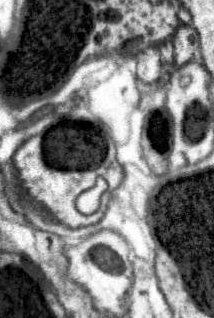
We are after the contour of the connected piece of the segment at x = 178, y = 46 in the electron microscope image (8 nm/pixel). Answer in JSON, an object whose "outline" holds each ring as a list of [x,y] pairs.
{"outline":[[[182,24],[174,34],[174,64],[184,66],[196,58],[198,50],[198,32],[192,26]]]}

